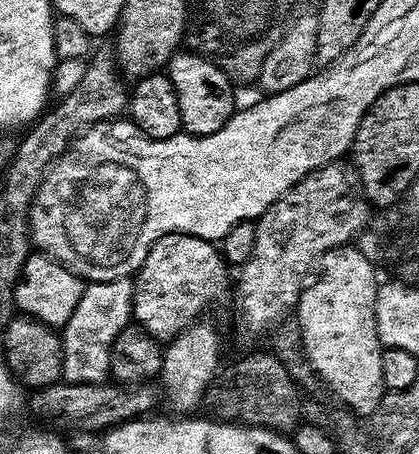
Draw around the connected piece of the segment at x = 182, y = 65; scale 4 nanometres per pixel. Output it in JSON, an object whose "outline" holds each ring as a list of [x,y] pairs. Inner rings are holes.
{"outline":[[[178,51],[170,59],[168,76],[180,103],[182,128],[189,136],[203,137],[220,131],[220,127],[224,127],[224,123],[228,123],[228,119],[236,111],[235,82],[209,56],[201,57],[198,53]]]}

